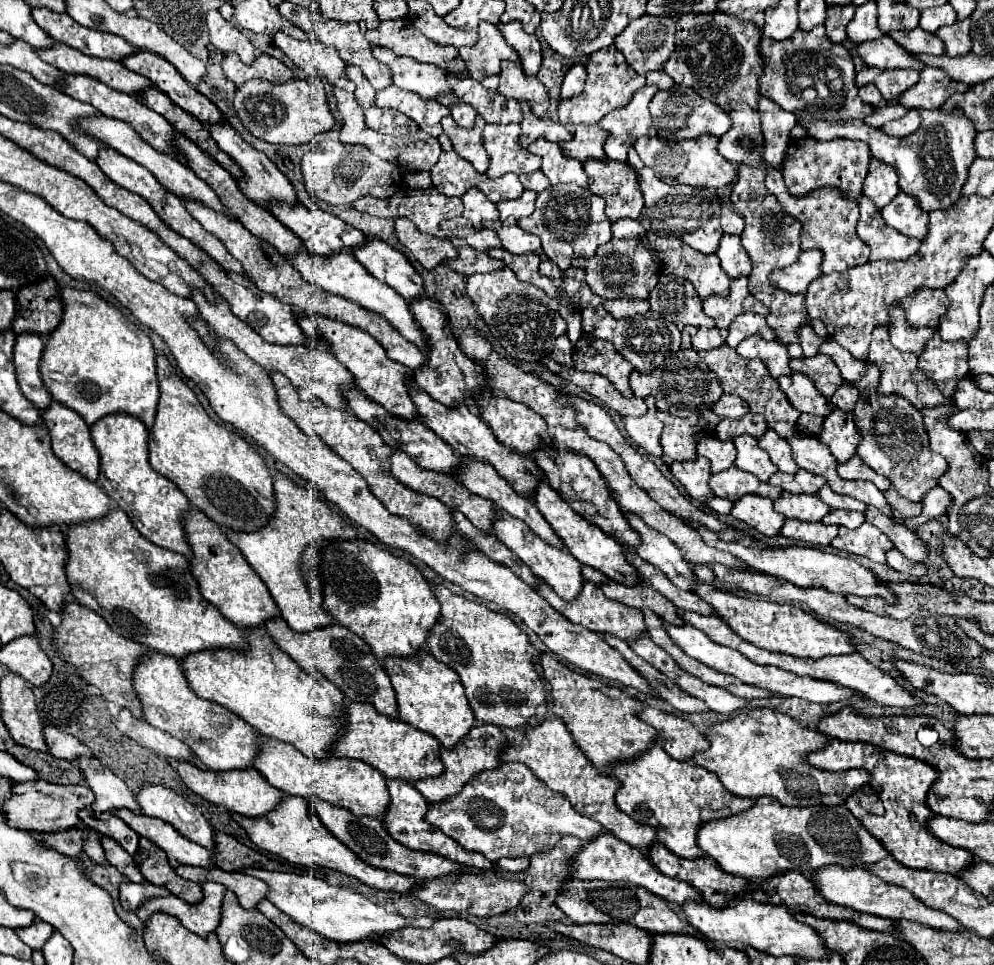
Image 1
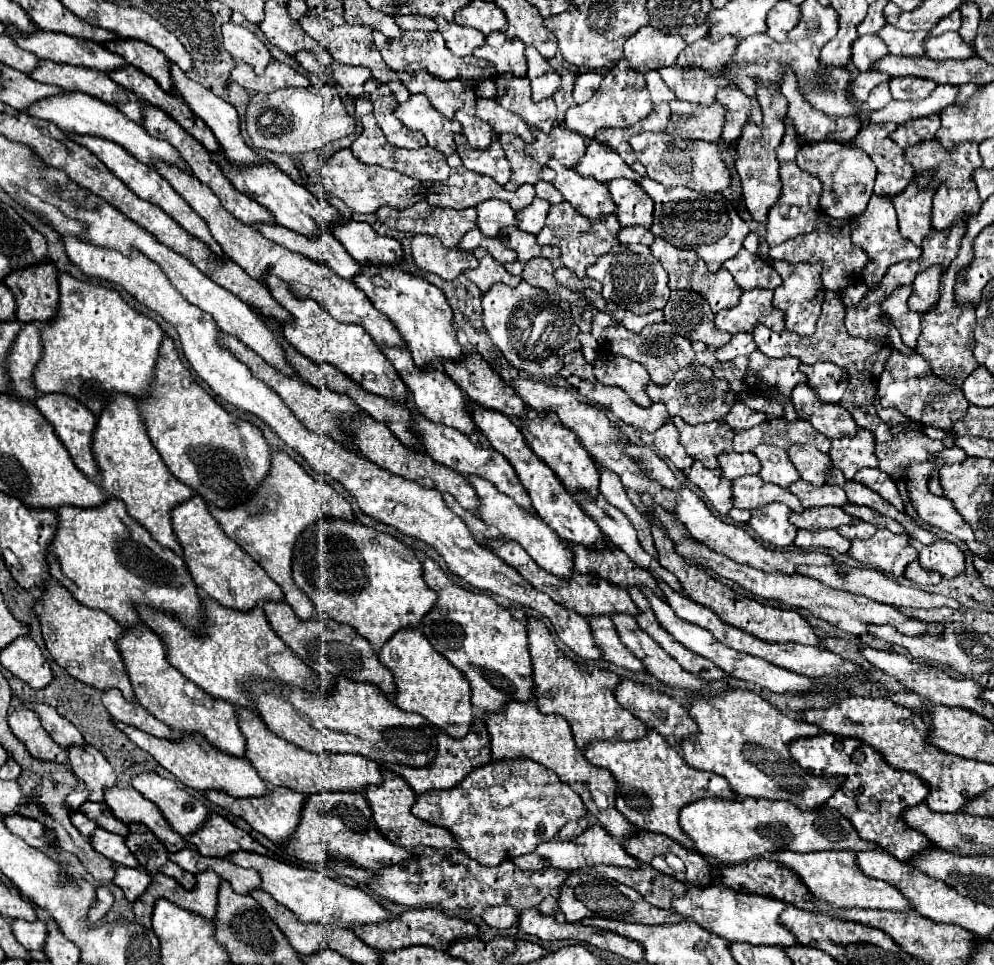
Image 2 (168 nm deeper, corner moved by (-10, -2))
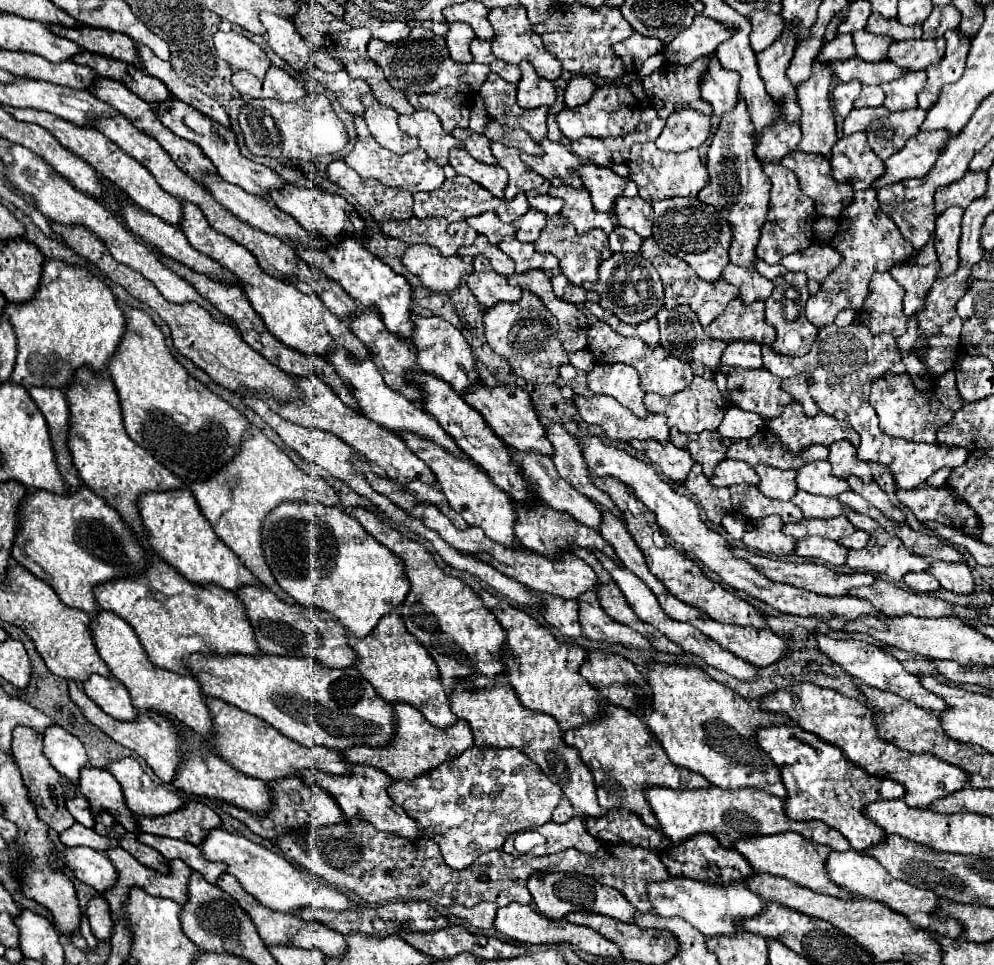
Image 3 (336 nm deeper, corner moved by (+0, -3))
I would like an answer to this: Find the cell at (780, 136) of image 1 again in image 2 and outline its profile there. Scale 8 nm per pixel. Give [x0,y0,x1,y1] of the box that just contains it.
[767,119,821,245]

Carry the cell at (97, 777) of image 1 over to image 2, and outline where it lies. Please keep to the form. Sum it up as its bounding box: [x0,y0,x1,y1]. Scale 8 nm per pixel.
[67,745,117,801]

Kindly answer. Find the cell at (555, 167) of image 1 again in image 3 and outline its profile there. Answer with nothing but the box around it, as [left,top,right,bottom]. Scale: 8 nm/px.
[549,186,613,234]

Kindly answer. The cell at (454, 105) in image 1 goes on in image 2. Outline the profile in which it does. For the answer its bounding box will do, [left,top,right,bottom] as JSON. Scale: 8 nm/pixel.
[455,111,493,149]

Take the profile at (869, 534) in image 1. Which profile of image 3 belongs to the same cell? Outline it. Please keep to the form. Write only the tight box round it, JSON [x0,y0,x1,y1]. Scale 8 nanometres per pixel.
[847,532,929,582]

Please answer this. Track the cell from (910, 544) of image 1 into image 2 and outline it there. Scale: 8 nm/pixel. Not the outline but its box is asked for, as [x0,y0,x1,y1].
[911,541,965,579]

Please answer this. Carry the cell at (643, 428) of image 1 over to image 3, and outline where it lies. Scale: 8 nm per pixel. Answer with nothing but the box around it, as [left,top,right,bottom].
[631,440,695,482]

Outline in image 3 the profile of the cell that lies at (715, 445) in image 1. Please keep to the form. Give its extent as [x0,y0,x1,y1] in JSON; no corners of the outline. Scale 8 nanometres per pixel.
[711,460,759,486]

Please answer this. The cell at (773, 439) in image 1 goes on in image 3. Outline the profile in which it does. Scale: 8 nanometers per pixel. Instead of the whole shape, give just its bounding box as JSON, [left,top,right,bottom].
[797,460,849,496]

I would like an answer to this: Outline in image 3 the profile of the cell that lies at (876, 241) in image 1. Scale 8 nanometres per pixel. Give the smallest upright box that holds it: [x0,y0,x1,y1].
[805,188,915,326]

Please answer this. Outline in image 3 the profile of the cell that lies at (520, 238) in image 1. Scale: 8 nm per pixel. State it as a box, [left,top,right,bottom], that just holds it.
[497,236,559,272]

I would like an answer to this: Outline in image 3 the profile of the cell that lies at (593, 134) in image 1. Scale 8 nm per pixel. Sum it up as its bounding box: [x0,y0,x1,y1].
[577,162,637,214]

